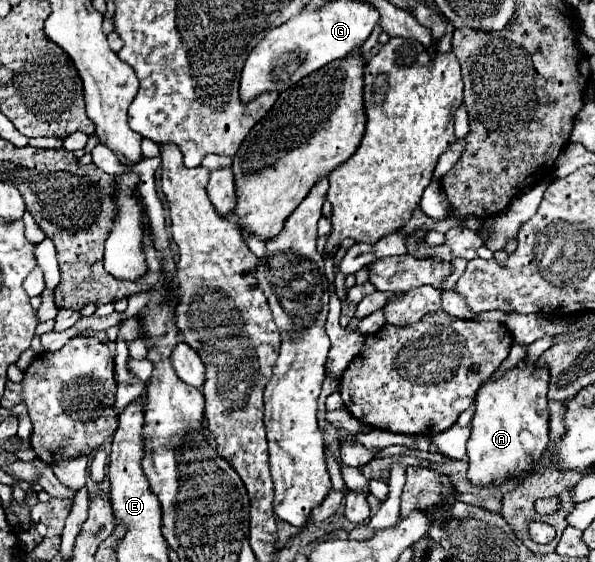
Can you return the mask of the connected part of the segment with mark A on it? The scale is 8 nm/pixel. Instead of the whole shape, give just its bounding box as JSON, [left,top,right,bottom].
[468,358,550,488]

